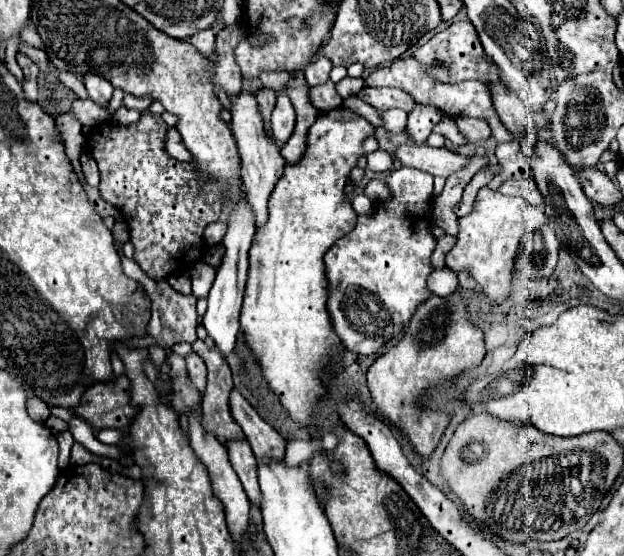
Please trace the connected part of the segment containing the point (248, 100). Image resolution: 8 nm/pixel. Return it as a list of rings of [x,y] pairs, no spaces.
[[[241,92],[239,96],[235,96],[233,100],[233,120],[231,120],[231,132],[237,140],[237,150],[241,156],[241,180],[245,186],[245,198],[247,204],[253,210],[255,216],[255,228],[259,230],[261,226],[265,226],[267,218],[269,218],[269,196],[277,184],[277,180],[283,174],[285,168],[285,160],[279,154],[279,146],[275,146],[275,142],[271,142],[263,130],[263,120],[261,114],[257,110],[257,100],[253,94],[249,92]]]

